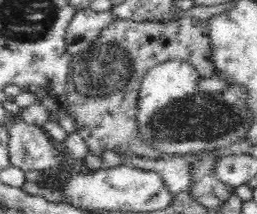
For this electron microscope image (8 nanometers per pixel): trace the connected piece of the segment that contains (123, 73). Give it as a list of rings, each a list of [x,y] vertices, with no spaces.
[[[193,17],[165,23],[121,20],[113,21],[104,30],[89,51],[75,56],[69,63],[75,91],[89,97],[83,99],[80,105],[67,105],[75,122],[76,132],[81,135],[90,153],[99,159],[106,149],[112,149],[120,157],[138,155],[154,160],[163,158],[158,149],[147,145],[139,137],[137,102],[140,83],[152,67],[170,60],[189,62],[195,66],[201,77],[213,77],[216,70],[208,21]]]

